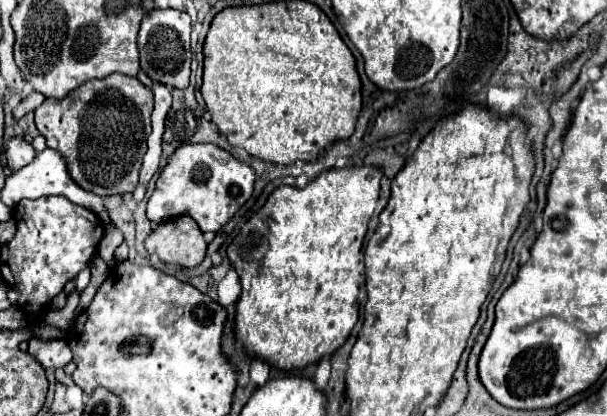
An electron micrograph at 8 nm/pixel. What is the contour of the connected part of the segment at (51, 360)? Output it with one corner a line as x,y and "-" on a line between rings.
30,339
28,353
36,357
36,361
44,369
58,369
64,367
68,361
72,361
72,351
66,341
42,341
42,339

